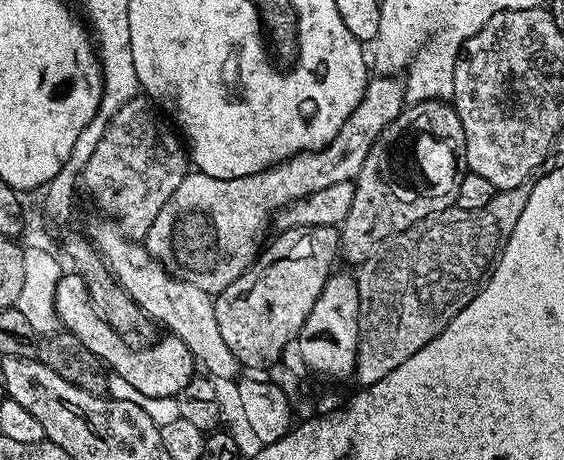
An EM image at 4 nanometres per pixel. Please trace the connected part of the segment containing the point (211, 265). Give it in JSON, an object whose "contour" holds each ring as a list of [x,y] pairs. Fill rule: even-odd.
{"contour":[[[372,76],[368,79],[368,87],[358,108],[354,108],[352,115],[342,124],[338,136],[334,136],[334,140],[324,149],[295,154],[293,158],[287,158],[277,166],[241,178],[215,178],[199,172],[189,172],[182,184],[174,188],[174,196],[170,196],[166,204],[162,204],[162,212],[154,216],[154,224],[150,224],[146,239],[150,256],[154,256],[162,264],[162,268],[178,280],[194,284],[194,288],[202,288],[202,292],[213,296],[220,294],[256,261],[256,241],[263,236],[264,229],[270,226],[274,215],[288,203],[297,202],[298,199],[313,194],[315,190],[330,188],[330,184],[353,181],[362,164],[366,164],[366,155],[370,153],[374,140],[378,140],[380,133],[403,112],[405,105],[404,83],[399,77]]]}

